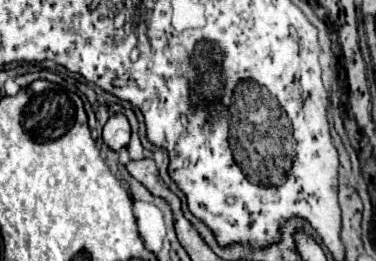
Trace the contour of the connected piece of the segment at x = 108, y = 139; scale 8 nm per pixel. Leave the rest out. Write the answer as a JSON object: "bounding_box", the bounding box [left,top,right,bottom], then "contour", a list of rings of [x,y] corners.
{"bounding_box":[102,114,130,152],"contour":[[[124,114],[112,116],[112,118],[106,122],[106,126],[104,126],[102,138],[104,138],[104,142],[106,142],[114,152],[120,152],[120,150],[130,142],[130,124],[128,124],[126,116],[124,116]]]}

